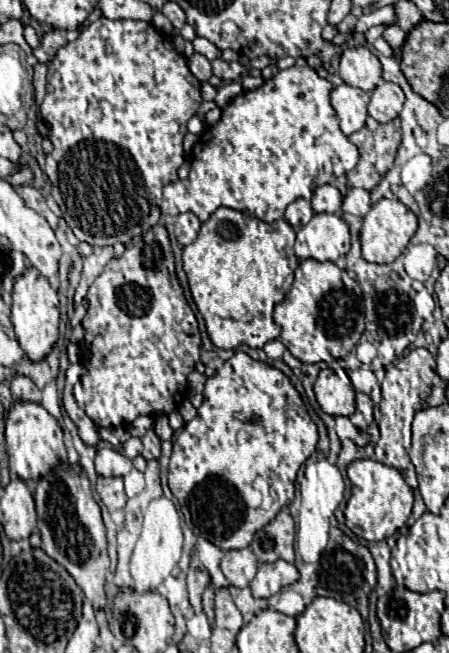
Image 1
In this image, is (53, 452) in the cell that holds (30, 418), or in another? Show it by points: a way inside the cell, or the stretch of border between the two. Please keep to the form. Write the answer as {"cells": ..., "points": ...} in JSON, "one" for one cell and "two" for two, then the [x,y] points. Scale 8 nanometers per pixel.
{"cells":"one","points":[[45,449]]}

